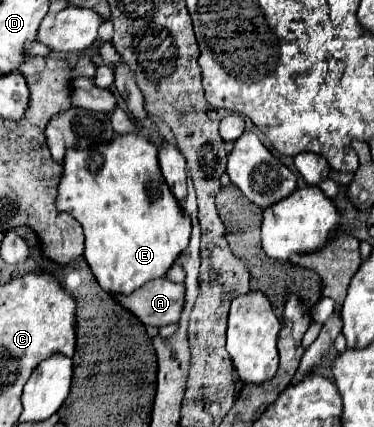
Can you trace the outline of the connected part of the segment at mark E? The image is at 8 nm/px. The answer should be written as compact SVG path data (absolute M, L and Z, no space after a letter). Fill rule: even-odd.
M131 134L127 138L115 138L113 142L107 142L107 144L101 144L101 146L95 146L93 152L83 152L83 150L67 150L67 156L65 156L65 166L63 166L63 178L59 182L59 194L57 194L57 208L63 210L63 212L69 212L73 218L77 218L77 222L83 226L83 232L85 232L85 260L87 264L91 266L93 274L95 274L95 280L99 282L99 286L109 292L109 294L133 294L139 286L143 286L145 282L149 280L155 280L155 278L161 278L167 274L167 270L175 264L175 260L179 258L179 254L189 246L189 234L191 234L191 222L189 222L189 216L185 214L185 210L179 206L177 198L173 196L173 192L169 190L167 182L163 180L161 176L161 170L159 170L159 162L157 162L157 146L147 142L145 138L141 138L139 134Z

